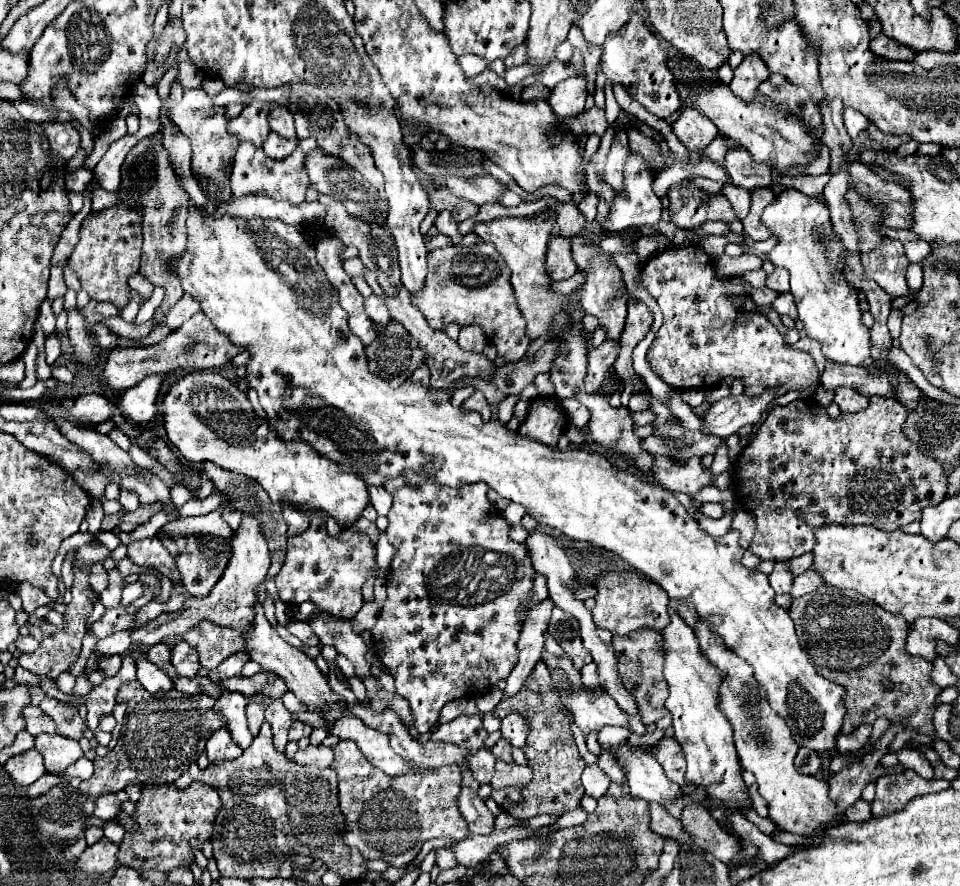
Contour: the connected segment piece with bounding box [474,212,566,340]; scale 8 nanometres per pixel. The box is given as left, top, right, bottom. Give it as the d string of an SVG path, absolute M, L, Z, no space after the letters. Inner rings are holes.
M542 212L538 216L528 216L528 218L498 218L492 222L484 222L484 224L476 224L474 232L484 240L484 242L492 242L494 248L498 250L498 254L504 258L506 266L510 268L510 284L514 288L516 294L517 306L526 320L526 328L528 328L528 336L540 338L542 334L546 334L550 330L552 318L566 310L564 308L564 296L560 294L552 294L548 290L550 278L544 270L544 262L546 262L546 248L548 248L548 234L552 224L556 222L556 214L552 212Z

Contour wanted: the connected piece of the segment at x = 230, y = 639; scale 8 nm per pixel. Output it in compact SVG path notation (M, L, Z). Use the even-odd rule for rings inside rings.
M202 620L186 634L186 642L196 648L200 664L208 670L216 668L224 656L244 650L244 638L240 632L230 628L220 628L208 620Z

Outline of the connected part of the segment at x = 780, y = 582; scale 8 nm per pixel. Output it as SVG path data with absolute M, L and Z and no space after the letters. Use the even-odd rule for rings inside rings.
M776 562L774 572L768 576L768 580L770 580L770 586L774 588L776 594L788 594L790 588L792 588L794 576L792 576L792 572L788 570L788 566L784 562Z

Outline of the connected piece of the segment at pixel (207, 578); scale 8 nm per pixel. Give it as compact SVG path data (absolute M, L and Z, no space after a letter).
M160 532L158 538L162 540L162 544L166 546L166 550L172 554L172 558L176 560L176 566L182 574L182 584L186 588L186 592L190 596L196 598L204 598L210 594L210 590L214 588L216 580L220 580L220 574L224 574L224 568L228 566L230 560L230 544L228 546L204 546L198 538L202 534L178 534L174 538L170 538L168 534Z

